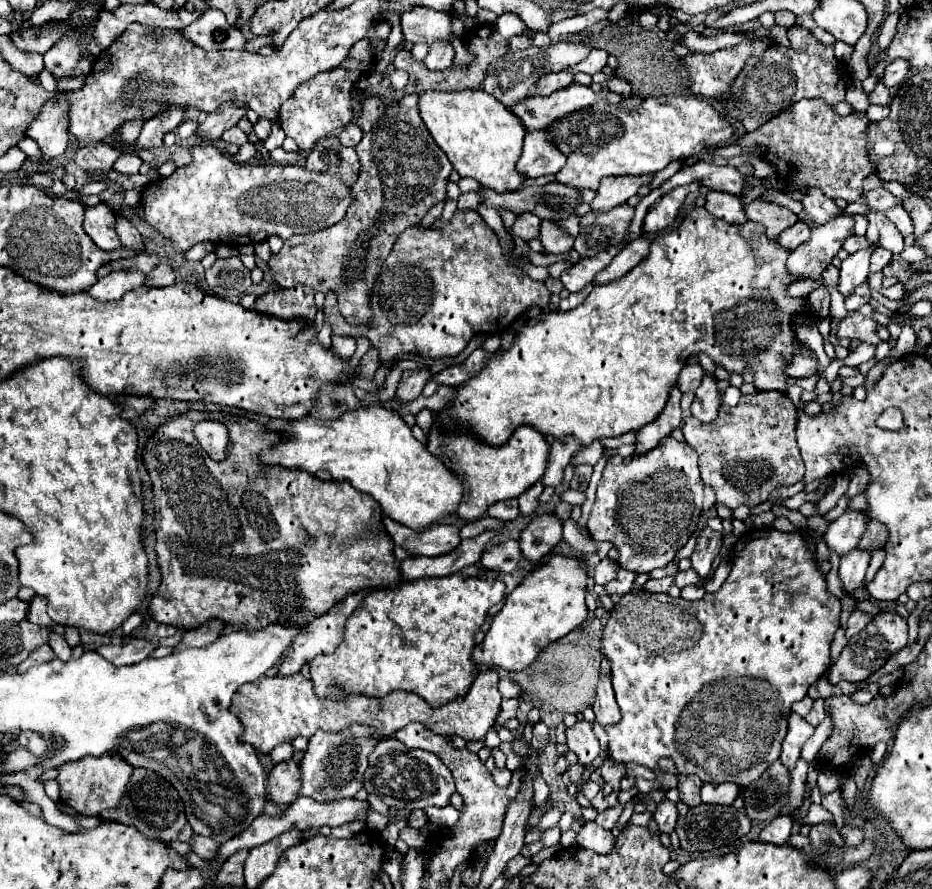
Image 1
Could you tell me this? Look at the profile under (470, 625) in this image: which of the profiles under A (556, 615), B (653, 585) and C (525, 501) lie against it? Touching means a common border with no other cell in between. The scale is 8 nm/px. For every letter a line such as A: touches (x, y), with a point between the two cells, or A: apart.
A: touches (473, 659)
B: apart
C: apart

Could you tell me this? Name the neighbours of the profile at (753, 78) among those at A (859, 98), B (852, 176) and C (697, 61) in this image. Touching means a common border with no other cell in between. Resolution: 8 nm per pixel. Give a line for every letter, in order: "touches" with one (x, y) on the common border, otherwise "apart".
A: touches (847, 89)
B: touches (790, 106)
C: touches (741, 69)

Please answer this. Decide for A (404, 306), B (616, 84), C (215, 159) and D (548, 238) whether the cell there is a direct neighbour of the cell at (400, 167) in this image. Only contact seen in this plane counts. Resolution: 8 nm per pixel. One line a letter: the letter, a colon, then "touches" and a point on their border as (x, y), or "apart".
A: touches (371, 285)
B: apart
C: touches (328, 226)
D: apart

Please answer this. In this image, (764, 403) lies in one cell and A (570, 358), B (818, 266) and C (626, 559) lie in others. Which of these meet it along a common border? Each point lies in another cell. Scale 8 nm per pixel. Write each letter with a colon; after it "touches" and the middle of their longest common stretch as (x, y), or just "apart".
A: touches (772, 389)
B: apart
C: touches (698, 461)

